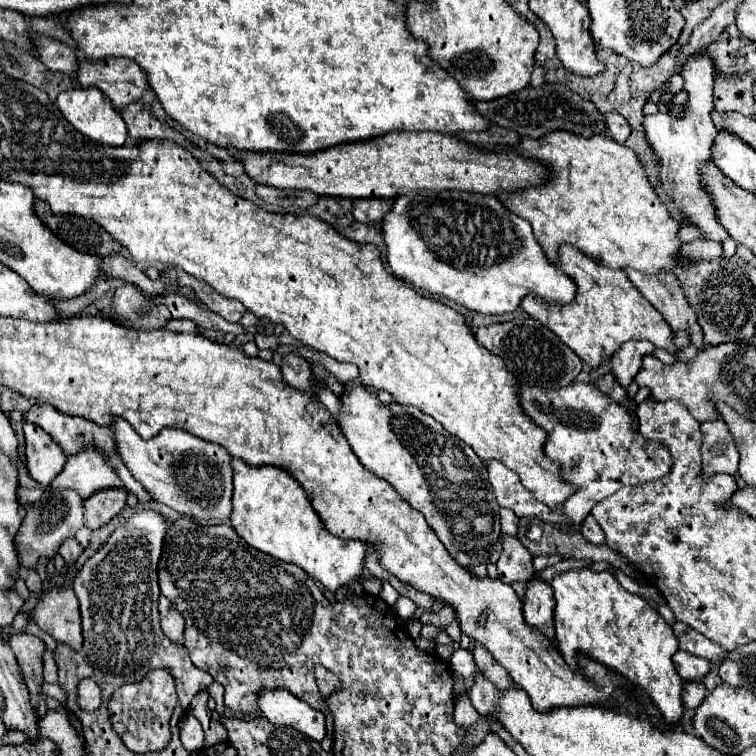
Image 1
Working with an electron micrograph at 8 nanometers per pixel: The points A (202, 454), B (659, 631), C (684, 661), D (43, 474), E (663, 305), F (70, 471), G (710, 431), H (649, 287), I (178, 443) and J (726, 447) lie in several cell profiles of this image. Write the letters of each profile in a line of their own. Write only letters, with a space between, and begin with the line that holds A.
A I
B
C
D
E H
F
G J

